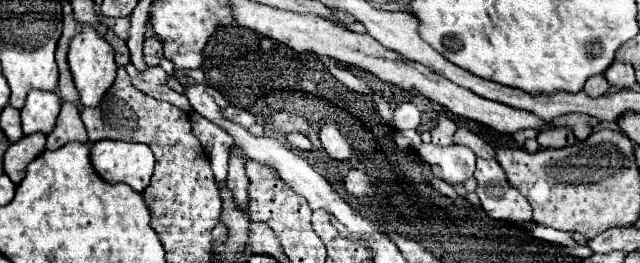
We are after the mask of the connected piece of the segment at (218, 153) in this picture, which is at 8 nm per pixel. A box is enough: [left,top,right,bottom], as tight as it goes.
[189,111,233,183]

